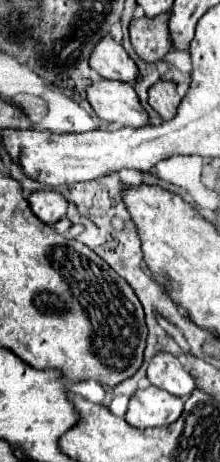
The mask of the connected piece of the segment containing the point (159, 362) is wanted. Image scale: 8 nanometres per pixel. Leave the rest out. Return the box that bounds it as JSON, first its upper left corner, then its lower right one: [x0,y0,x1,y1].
[148,354,196,398]

